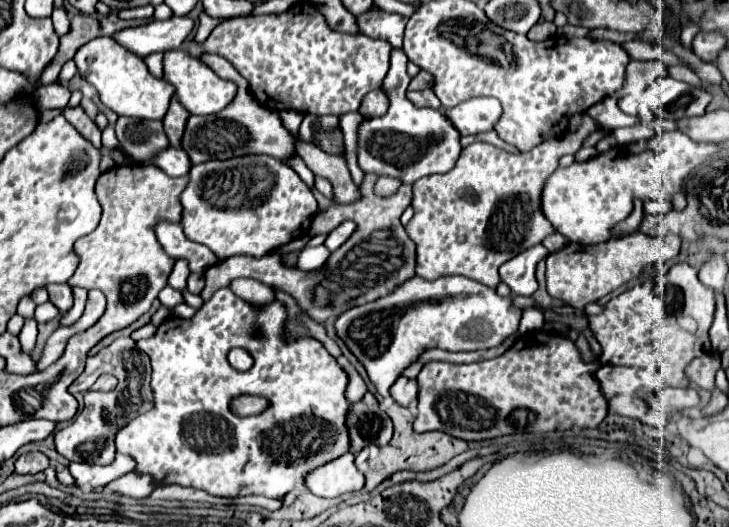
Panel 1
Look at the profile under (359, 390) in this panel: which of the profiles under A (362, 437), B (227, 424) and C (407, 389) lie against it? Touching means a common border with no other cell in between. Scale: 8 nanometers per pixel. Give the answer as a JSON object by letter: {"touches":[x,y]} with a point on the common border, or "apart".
{"A":{"touches":[360,399]},"B":{"touches":[348,380]},"C":"apart"}

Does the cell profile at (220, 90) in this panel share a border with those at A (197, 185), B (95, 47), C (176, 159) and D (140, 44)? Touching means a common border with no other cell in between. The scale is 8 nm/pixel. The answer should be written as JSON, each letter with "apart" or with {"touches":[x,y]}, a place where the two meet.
{"A":"apart","B":{"touches":[171,85]},"C":"apart","D":{"touches":[172,50]}}

